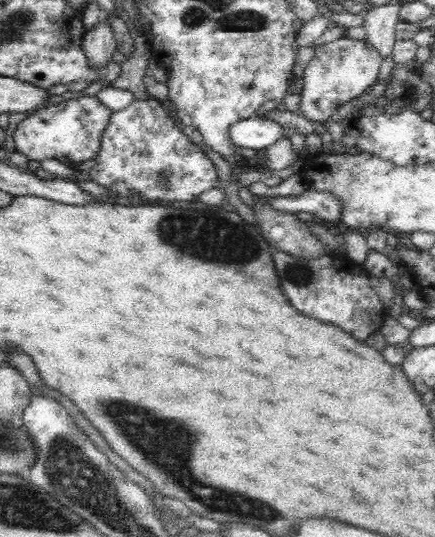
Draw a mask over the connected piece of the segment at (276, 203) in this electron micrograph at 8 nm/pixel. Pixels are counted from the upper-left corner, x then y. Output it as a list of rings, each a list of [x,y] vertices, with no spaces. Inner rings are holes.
[[[314,189],[305,190],[296,196],[269,196],[267,205],[279,213],[293,213],[306,211],[317,213],[324,223],[337,226],[340,216],[340,205],[330,193],[319,193]]]

